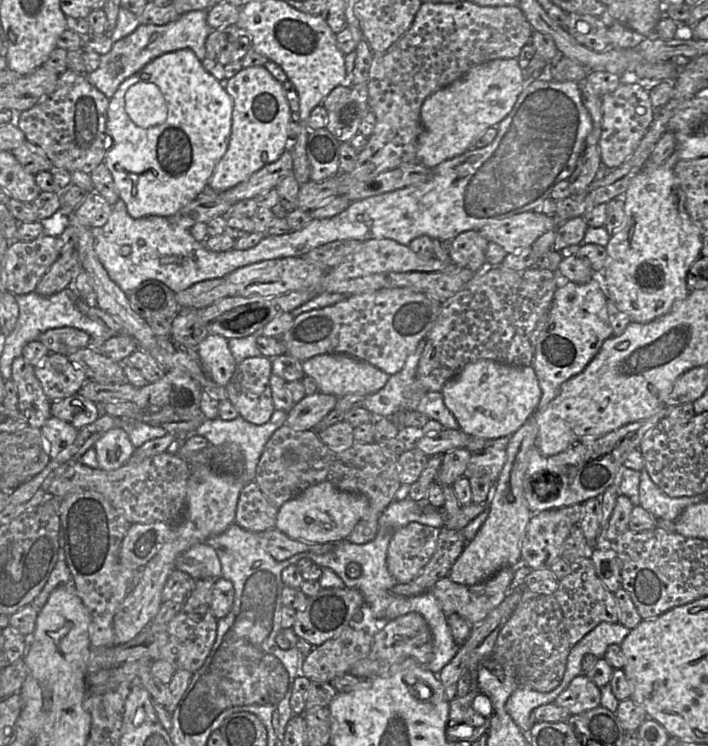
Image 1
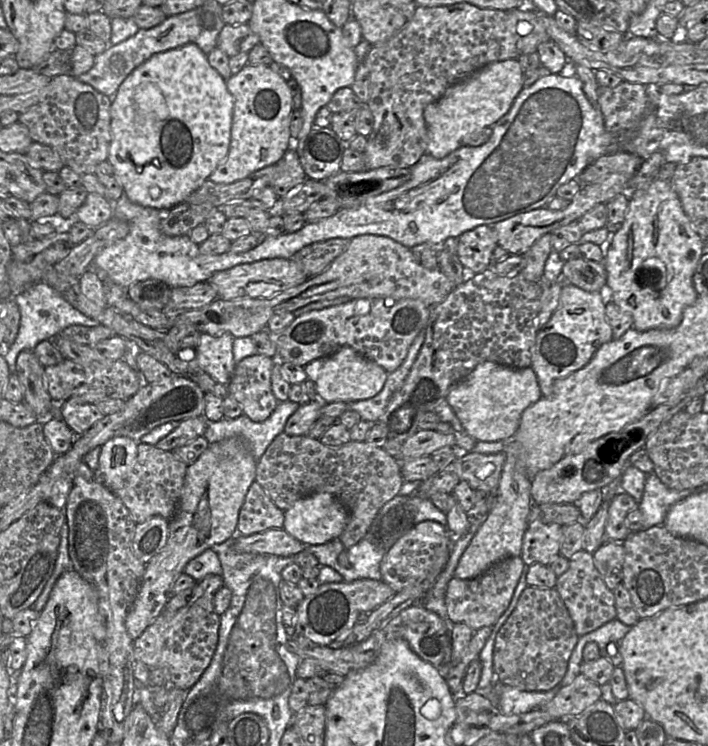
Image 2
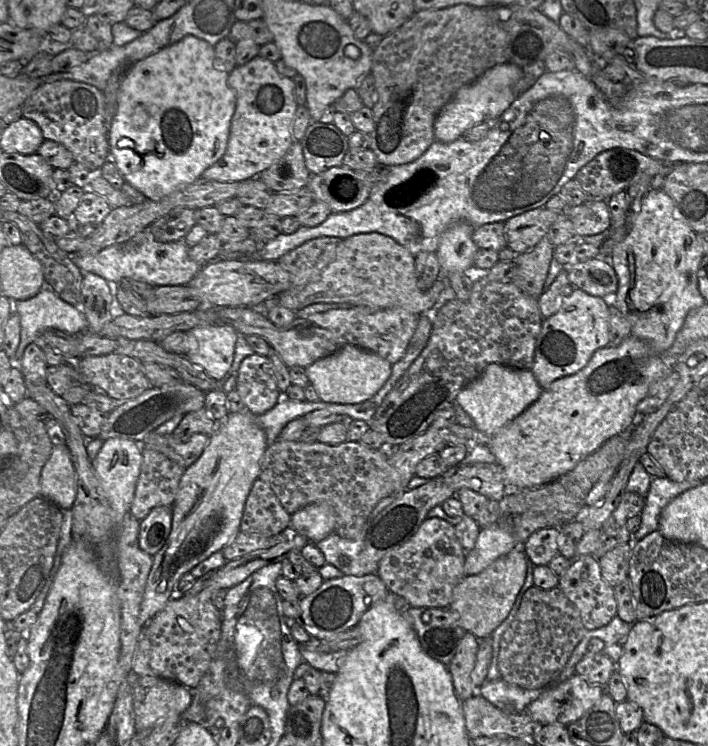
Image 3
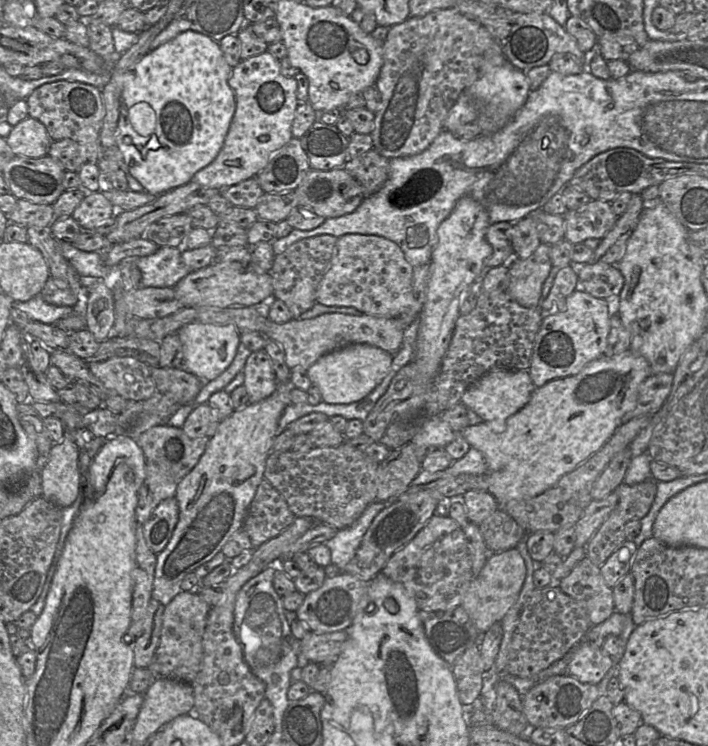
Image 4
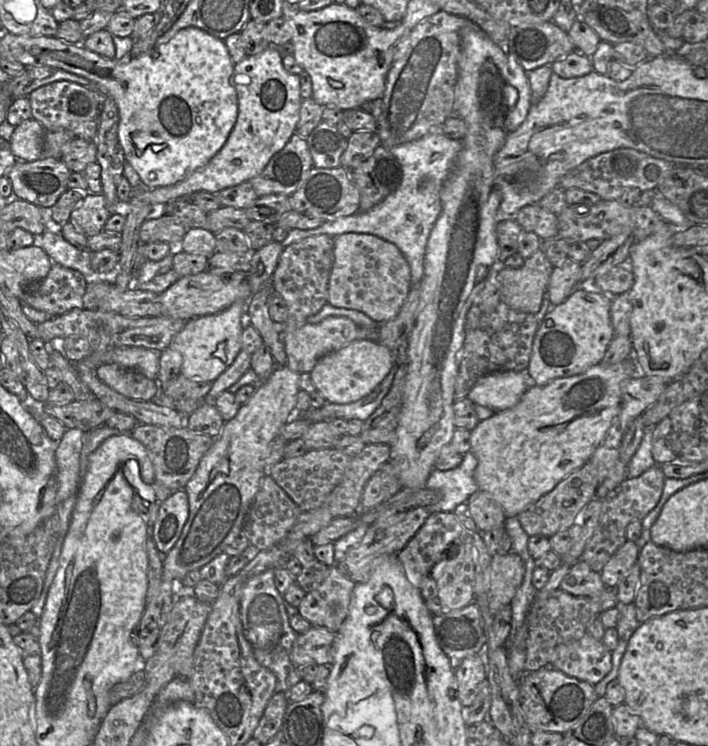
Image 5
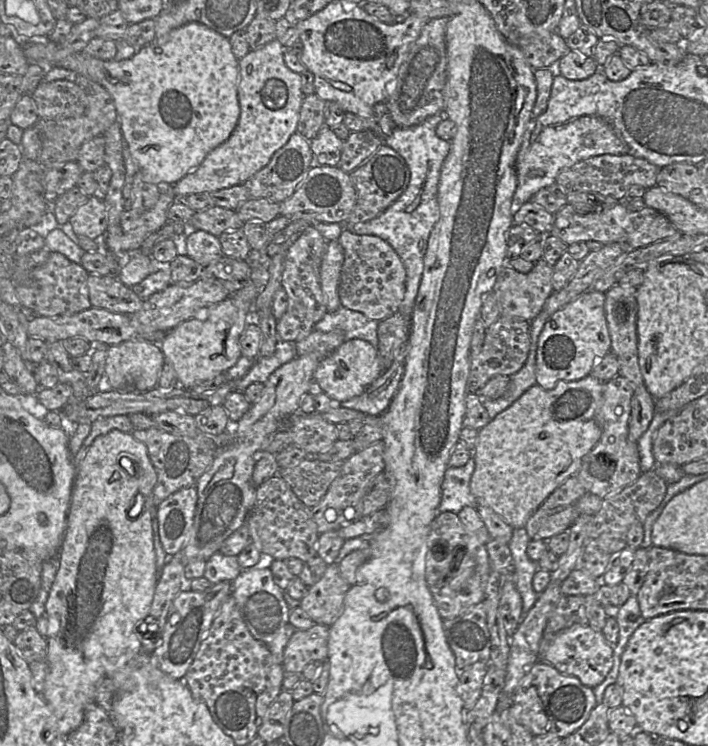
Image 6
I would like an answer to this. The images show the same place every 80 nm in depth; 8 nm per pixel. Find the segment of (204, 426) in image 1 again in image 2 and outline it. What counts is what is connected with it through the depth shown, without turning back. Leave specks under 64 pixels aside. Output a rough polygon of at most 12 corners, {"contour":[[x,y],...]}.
{"contour":[[279,402],[262,422],[207,421],[209,443],[238,438],[258,462],[300,405]]}

